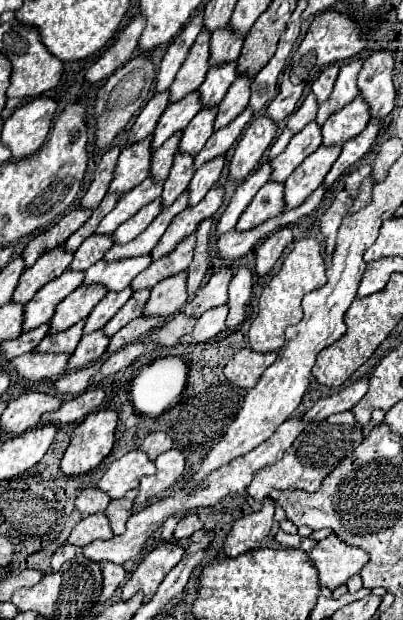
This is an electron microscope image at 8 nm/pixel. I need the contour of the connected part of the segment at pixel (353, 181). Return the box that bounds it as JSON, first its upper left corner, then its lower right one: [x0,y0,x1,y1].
[346,166,372,198]

